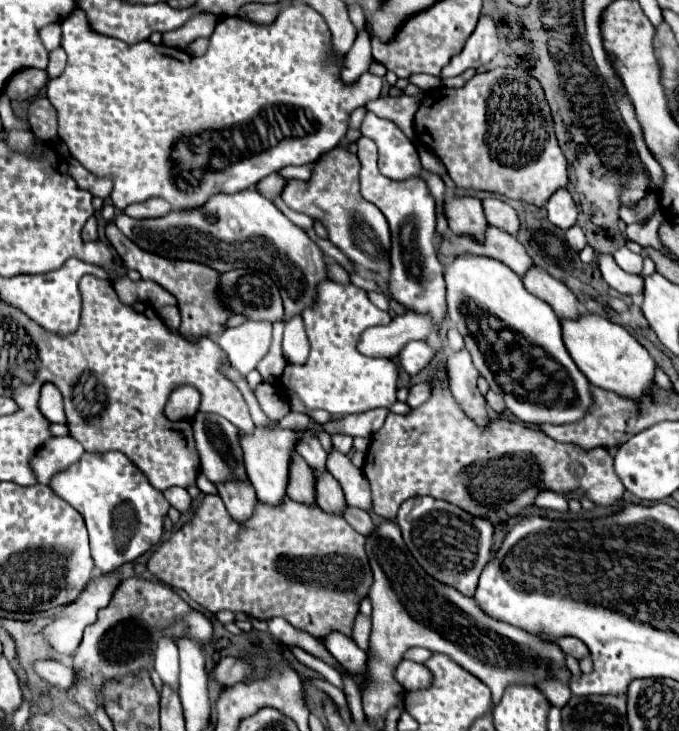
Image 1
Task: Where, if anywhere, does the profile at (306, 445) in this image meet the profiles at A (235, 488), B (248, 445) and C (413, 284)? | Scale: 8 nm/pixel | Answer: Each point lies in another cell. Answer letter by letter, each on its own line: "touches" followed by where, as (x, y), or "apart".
A: apart
B: touches (298, 441)
C: apart

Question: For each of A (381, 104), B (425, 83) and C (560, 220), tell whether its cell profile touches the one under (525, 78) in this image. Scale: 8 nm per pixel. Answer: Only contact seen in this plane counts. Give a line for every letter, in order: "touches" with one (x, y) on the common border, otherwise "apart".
A: touches (414, 117)
B: touches (433, 88)
C: touches (553, 193)

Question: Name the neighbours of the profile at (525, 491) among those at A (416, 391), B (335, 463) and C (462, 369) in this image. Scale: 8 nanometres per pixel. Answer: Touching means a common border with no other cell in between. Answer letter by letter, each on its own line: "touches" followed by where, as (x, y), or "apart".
A: touches (428, 399)
B: touches (370, 487)
C: touches (462, 407)

